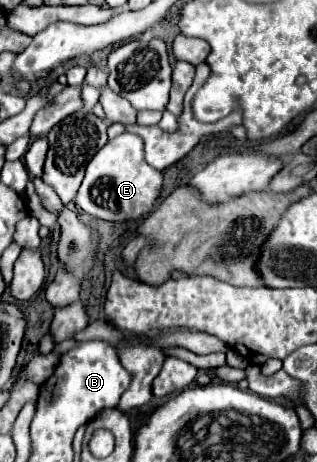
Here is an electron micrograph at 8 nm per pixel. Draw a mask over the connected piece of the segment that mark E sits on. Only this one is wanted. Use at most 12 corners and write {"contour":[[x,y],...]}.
{"contour":[[122,133],[88,163],[76,205],[98,219],[148,215],[162,173]]}

